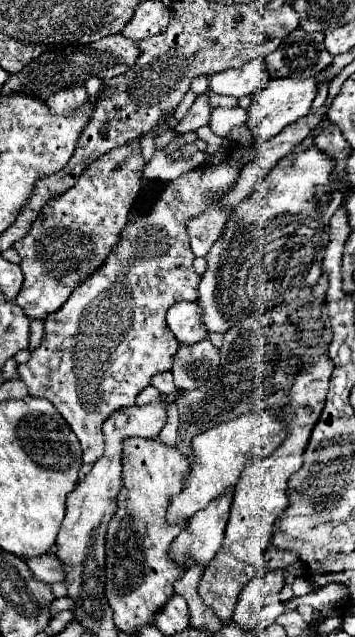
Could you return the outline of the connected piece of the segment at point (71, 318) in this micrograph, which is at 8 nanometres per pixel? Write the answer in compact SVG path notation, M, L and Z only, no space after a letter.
M231 153L231 155L229 155L227 159L223 159L217 167L211 167L209 163L203 163L203 165L199 165L199 167L191 169L189 173L181 175L179 179L169 181L169 183L165 185L165 189L161 191L157 203L153 205L151 213L145 215L145 217L141 217L141 219L137 219L137 221L131 221L131 223L121 231L121 241L117 243L115 251L111 251L111 255L107 257L107 263L103 263L103 267L99 267L99 271L95 271L93 275L89 275L89 277L71 293L71 297L63 303L61 309L57 309L55 313L51 313L51 315L45 317L45 333L43 333L41 345L31 353L31 357L29 357L27 363L21 363L21 365L19 365L19 379L27 385L29 395L31 395L31 397L45 397L45 399L49 399L49 401L55 405L55 409L63 415L63 419L69 423L71 431L77 435L77 439L79 439L79 443L81 443L81 449L83 449L83 465L93 465L93 463L103 455L103 429L101 429L101 427L103 427L105 419L107 419L113 411L117 411L117 409L121 409L121 407L135 405L137 393L151 383L151 377L157 375L157 373L163 373L163 371L169 371L169 369L171 369L171 365L173 365L173 355L175 355L179 343L177 343L175 335L169 331L167 321L165 321L165 315L167 315L167 309L169 309L173 303L177 303L177 301L183 301L183 299L185 299L185 301L195 301L197 295L199 295L197 285L199 285L199 279L201 279L201 277L193 271L193 259L195 259L195 255L193 255L193 251L191 251L191 247L189 247L187 223L189 223L191 219L195 219L197 215L201 215L203 211L207 211L207 209L211 207L211 203L215 203L215 199L219 199L227 189L233 187L233 183L239 179L241 167L243 167L243 163L241 163L239 155Z

